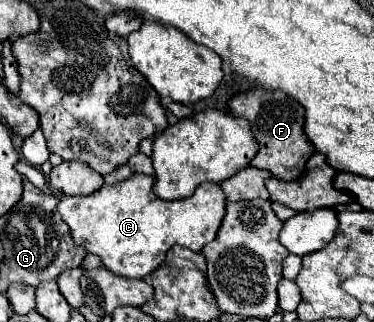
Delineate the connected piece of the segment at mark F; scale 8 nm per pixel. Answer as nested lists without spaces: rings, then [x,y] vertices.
[[[249,89],[229,99],[229,111],[235,117],[243,117],[251,125],[251,133],[259,143],[257,155],[251,159],[251,167],[267,169],[277,179],[291,181],[301,175],[305,163],[315,153],[313,145],[303,133],[303,107],[287,97],[283,91],[265,91],[265,89]]]

